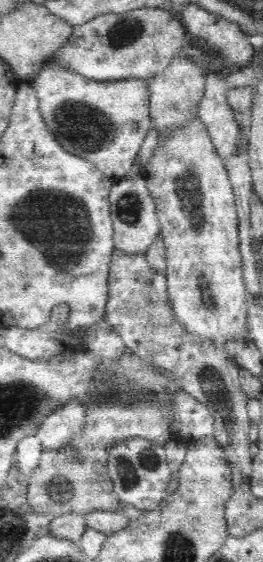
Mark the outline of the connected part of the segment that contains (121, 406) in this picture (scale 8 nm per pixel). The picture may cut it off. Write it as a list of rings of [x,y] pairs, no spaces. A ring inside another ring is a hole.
[[[128,347],[124,351],[124,355],[120,355],[116,361],[101,359],[100,367],[98,368],[100,368],[98,376],[104,378],[112,388],[118,389],[119,387],[122,395],[116,397],[114,401],[111,401],[111,399],[101,399],[99,395],[96,399],[92,399],[85,406],[86,423],[84,423],[84,429],[70,439],[69,447],[67,449],[60,449],[58,452],[44,449],[39,465],[34,471],[32,480],[29,482],[27,492],[30,508],[38,514],[43,514],[47,517],[59,517],[63,514],[86,515],[88,512],[94,511],[115,512],[118,509],[123,509],[122,515],[130,520],[136,520],[146,513],[146,511],[124,504],[119,500],[117,493],[114,492],[113,482],[110,480],[107,467],[109,451],[116,443],[120,443],[120,440],[128,438],[146,438],[164,448],[168,439],[172,436],[169,430],[169,423],[173,414],[173,395],[181,387],[171,378],[167,371],[155,369],[155,367],[151,366],[151,361],[147,361],[147,359],[144,361],[136,353],[132,353]]]

